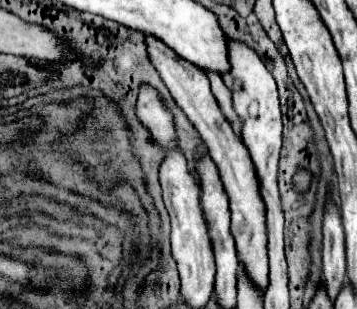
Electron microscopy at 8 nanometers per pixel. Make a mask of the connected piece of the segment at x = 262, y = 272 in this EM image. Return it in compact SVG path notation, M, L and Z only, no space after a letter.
M147 37L147 45L149 45L149 55L151 55L151 63L155 65L155 69L159 71L163 83L167 85L169 93L173 95L175 103L179 105L179 109L187 115L187 119L193 123L193 127L201 133L201 139L205 141L209 155L213 159L213 163L217 165L223 189L229 197L229 209L231 209L231 235L235 239L237 245L237 255L245 267L247 277L253 281L253 285L259 291L265 291L265 287L269 285L267 279L267 227L265 227L265 205L263 199L259 195L259 187L257 187L257 177L255 177L255 167L251 163L249 151L243 147L243 143L239 141L239 137L233 133L229 121L223 117L211 87L209 87L209 79L207 75L197 69L197 65L185 61L183 57L177 57L177 53L173 53L173 49L169 49L163 41L157 41L155 37Z

